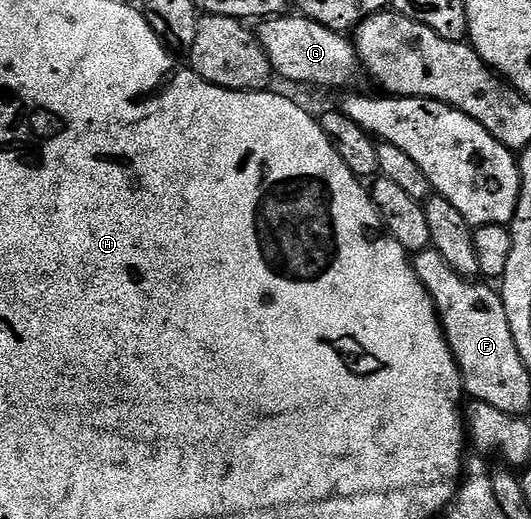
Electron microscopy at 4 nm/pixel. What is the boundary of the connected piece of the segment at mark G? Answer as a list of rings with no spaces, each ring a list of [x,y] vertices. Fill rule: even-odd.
[[[273,16],[259,23],[258,37],[277,79],[309,82],[312,86],[348,86],[358,74],[356,47],[351,37],[331,30],[312,18]]]

